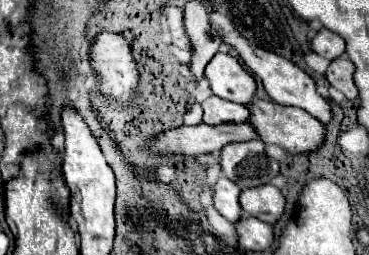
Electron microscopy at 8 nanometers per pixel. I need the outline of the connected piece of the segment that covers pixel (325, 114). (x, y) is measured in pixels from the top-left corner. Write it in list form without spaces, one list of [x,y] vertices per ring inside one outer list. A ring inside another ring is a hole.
[[[213,23],[213,29],[221,35],[221,39],[223,39],[225,43],[229,43],[231,47],[235,47],[235,49],[241,53],[241,57],[243,57],[243,61],[247,63],[247,67],[255,73],[255,77],[261,79],[261,83],[265,85],[267,95],[269,95],[275,103],[305,109],[309,115],[313,115],[313,117],[319,119],[321,123],[329,123],[329,121],[331,121],[331,117],[333,117],[333,115],[331,115],[331,107],[329,107],[327,99],[319,95],[317,85],[315,85],[315,81],[313,81],[311,75],[307,75],[307,73],[305,73],[303,69],[299,69],[295,63],[291,63],[289,59],[285,59],[285,57],[281,57],[281,55],[277,55],[277,53],[265,51],[265,49],[253,49],[251,43],[249,43],[245,37],[241,37],[237,31],[221,29],[221,27],[215,25],[215,23]]]

